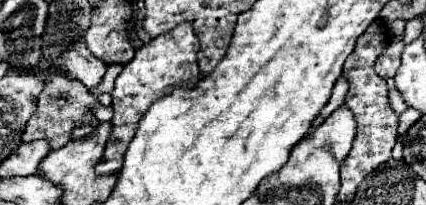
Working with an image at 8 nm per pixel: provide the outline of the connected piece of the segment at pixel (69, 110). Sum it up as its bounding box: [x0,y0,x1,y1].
[22,72,98,150]

